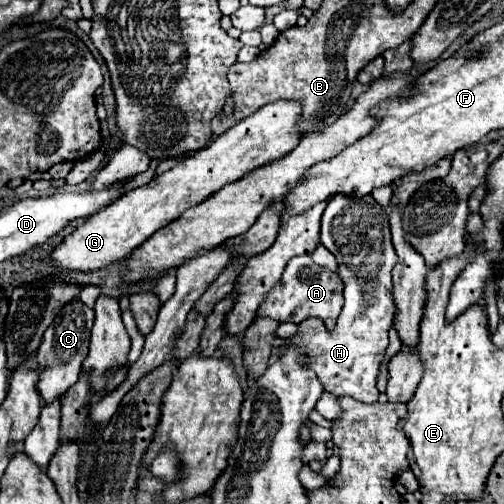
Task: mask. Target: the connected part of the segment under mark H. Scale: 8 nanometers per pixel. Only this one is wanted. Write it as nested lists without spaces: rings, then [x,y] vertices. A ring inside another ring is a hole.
[[[371,195],[367,197],[333,197],[321,217],[321,243],[335,255],[339,269],[337,275],[345,283],[345,305],[337,317],[335,329],[327,331],[323,321],[319,318],[311,317],[303,323],[299,323],[299,329],[293,337],[285,341],[283,347],[279,347],[279,355],[295,345],[299,353],[303,353],[303,365],[307,369],[313,369],[317,379],[321,381],[323,389],[337,395],[337,397],[353,397],[361,403],[375,403],[379,397],[379,391],[375,387],[377,375],[379,375],[379,365],[383,361],[385,349],[389,345],[389,329],[393,325],[393,315],[395,315],[395,305],[393,305],[393,295],[391,295],[391,269],[395,267],[395,249],[391,243],[391,231],[389,231],[389,215],[385,209],[373,201]],[[367,255],[383,255],[383,267],[381,271],[361,271],[367,265]]]

